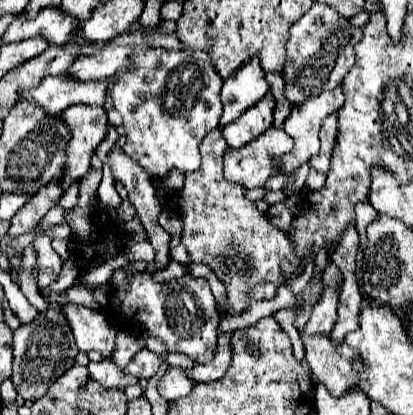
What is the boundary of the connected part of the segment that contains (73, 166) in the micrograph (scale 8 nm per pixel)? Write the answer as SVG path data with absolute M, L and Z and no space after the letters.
M73 105L61 113L61 119L71 131L69 147L65 149L65 171L59 181L59 187L67 191L87 173L91 155L107 133L107 113L103 107Z

